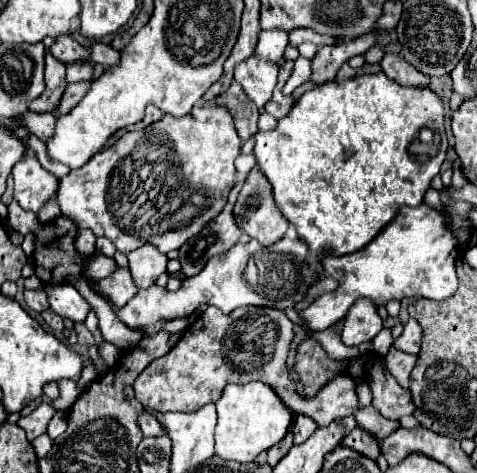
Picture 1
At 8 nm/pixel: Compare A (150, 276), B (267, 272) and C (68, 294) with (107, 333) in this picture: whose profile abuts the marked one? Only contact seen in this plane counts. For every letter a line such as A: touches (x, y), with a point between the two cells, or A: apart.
A: apart
B: touches (122, 321)
C: touches (82, 295)

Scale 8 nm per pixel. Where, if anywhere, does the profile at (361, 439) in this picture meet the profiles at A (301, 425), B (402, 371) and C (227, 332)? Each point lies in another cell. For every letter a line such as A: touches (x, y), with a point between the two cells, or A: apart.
A: apart
B: apart
C: touches (368, 432)

